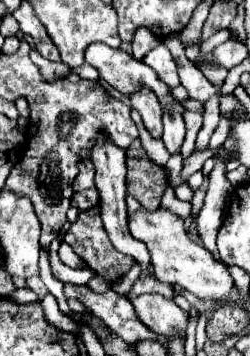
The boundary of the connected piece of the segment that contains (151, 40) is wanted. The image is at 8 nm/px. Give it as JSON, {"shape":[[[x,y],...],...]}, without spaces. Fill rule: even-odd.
{"shape":[[[146,27],[136,29],[136,31],[134,31],[134,37],[132,37],[132,55],[134,55],[134,59],[142,61],[142,57],[144,57],[150,49],[154,49],[158,43],[160,43],[160,39],[154,37],[154,35],[150,33],[150,29],[146,29]]]}

